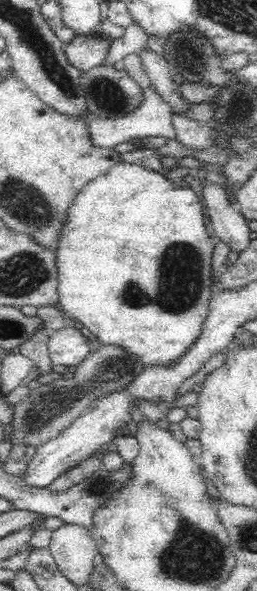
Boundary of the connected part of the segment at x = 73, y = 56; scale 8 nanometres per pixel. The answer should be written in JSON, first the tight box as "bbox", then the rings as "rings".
{"bbox":[65,34,113,71],"rings":[[[86,34],[75,36],[65,44],[65,56],[77,70],[86,71],[104,65],[113,42],[111,37],[105,35],[100,38],[90,38]]]}

